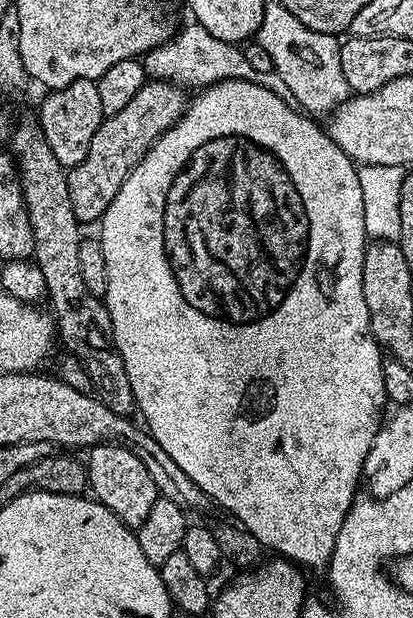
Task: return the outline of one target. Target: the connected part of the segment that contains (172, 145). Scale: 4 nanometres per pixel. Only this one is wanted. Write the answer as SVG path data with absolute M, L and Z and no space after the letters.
M227 80L214 82L212 85L201 88L196 98L191 98L190 104L185 108L183 115L175 121L168 130L156 140L146 151L146 155L130 171L126 183L114 195L114 203L106 207L104 214L100 216L98 228L98 240L102 247L102 256L106 259L106 295L103 297L104 306L110 311L110 323L114 327L114 343L122 355L122 363L126 367L126 375L130 375L130 387L134 391L136 408L139 416L144 416L143 424L154 439L162 446L162 451L198 483L198 487L217 506L228 509L229 518L235 519L254 539L258 539L265 550L273 549L273 554L279 555L283 560L292 561L295 565L305 570L323 570L328 561L334 555L334 543L338 543L338 531L342 531L342 519L350 511L353 501L357 500L356 484L361 484L366 455L370 455L370 447L378 435L380 426L385 420L384 405L384 380L382 379L382 367L385 358L382 356L380 344L374 339L370 327L370 311L366 311L366 295L362 295L362 259L364 258L364 246L366 234L364 232L364 216L362 215L362 187L358 187L357 166L334 143L327 128L319 125L319 120L313 119L309 114L299 108L291 109L266 87L258 86L254 82Z

